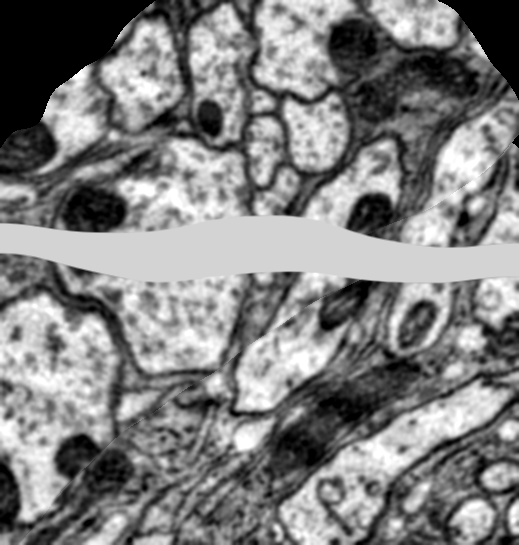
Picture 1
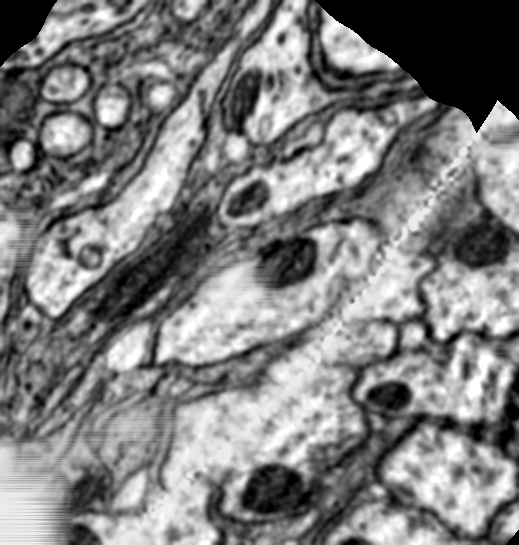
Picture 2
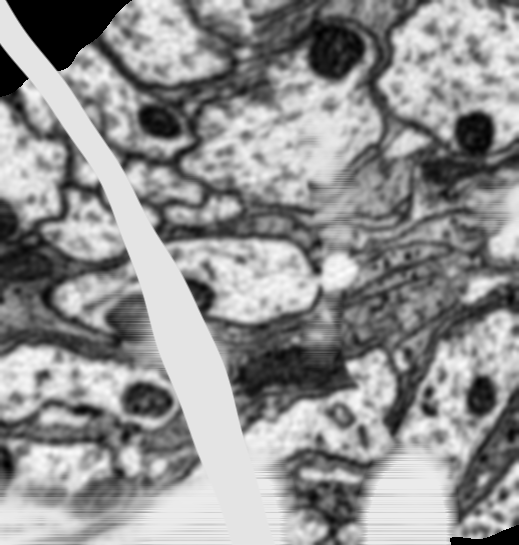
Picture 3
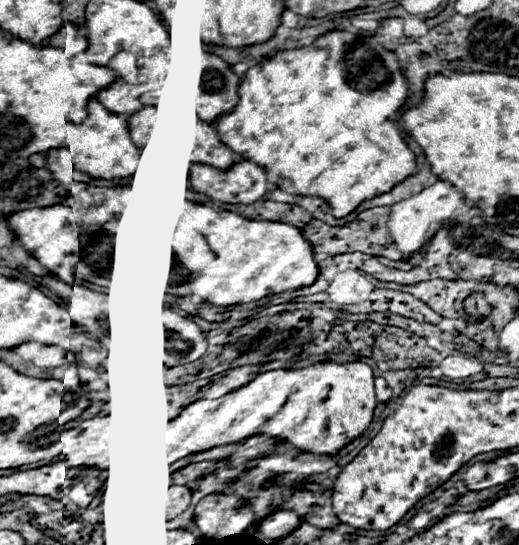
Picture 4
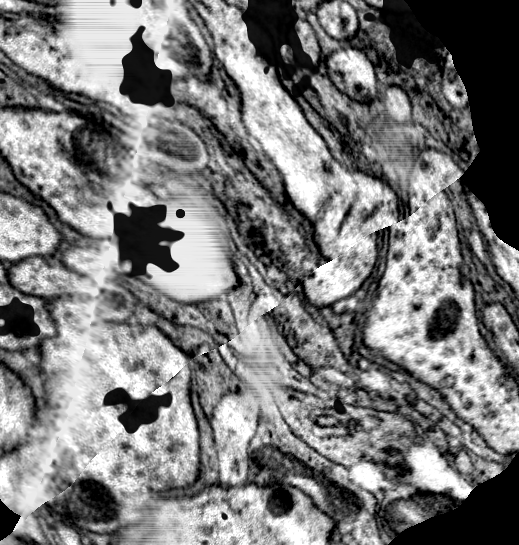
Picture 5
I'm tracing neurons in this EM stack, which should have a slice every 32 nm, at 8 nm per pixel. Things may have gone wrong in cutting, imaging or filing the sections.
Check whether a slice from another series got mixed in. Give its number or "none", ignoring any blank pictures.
none

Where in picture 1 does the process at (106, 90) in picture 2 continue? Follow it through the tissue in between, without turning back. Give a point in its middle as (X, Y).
(503, 476)

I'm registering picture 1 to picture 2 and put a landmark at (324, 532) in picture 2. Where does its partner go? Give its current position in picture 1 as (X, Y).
(51, 175)

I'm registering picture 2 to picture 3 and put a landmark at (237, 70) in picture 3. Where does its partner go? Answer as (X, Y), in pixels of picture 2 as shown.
(373, 472)

